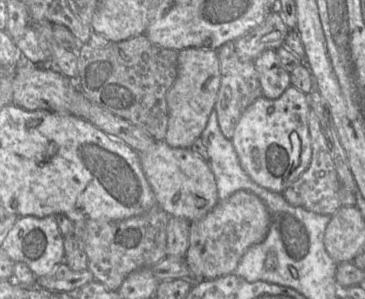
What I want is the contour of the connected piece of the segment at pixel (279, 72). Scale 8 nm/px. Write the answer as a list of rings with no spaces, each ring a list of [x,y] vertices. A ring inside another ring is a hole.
[[[266,50],[254,60],[262,96],[277,99],[291,85],[290,73],[281,65],[276,50]]]

